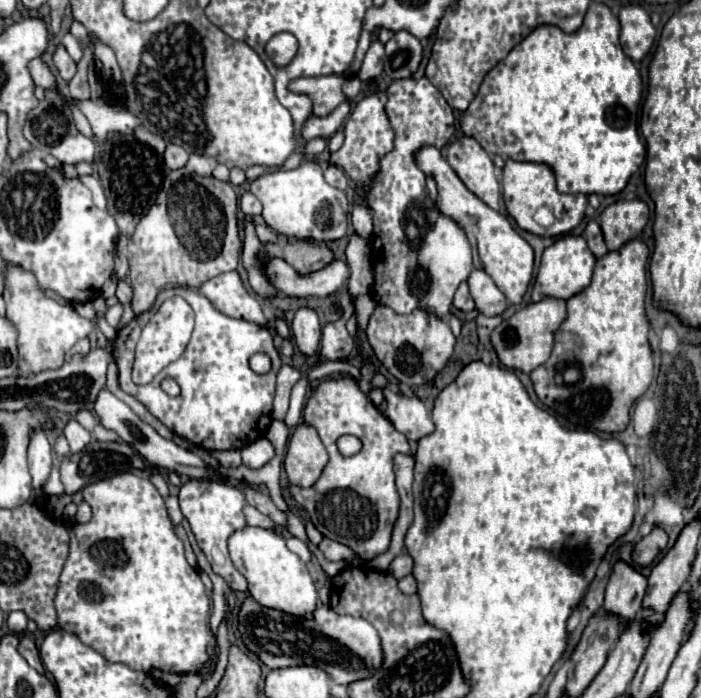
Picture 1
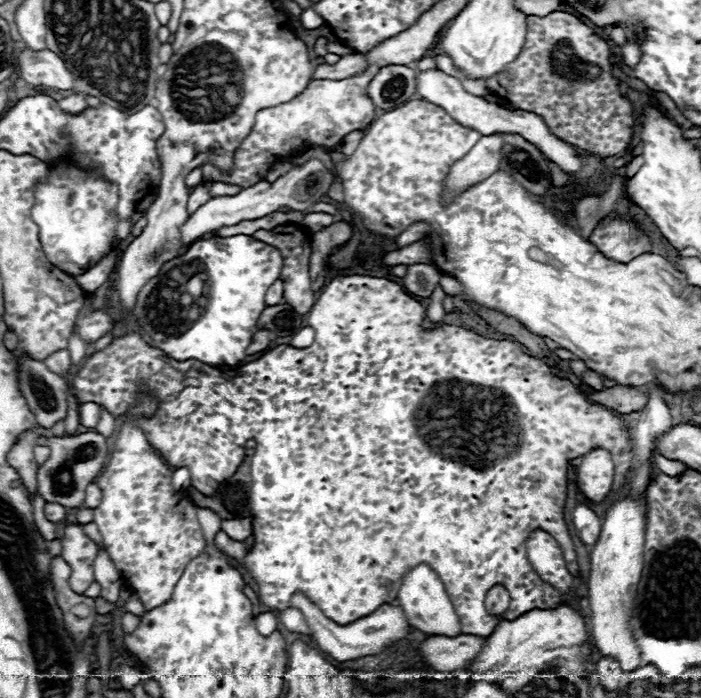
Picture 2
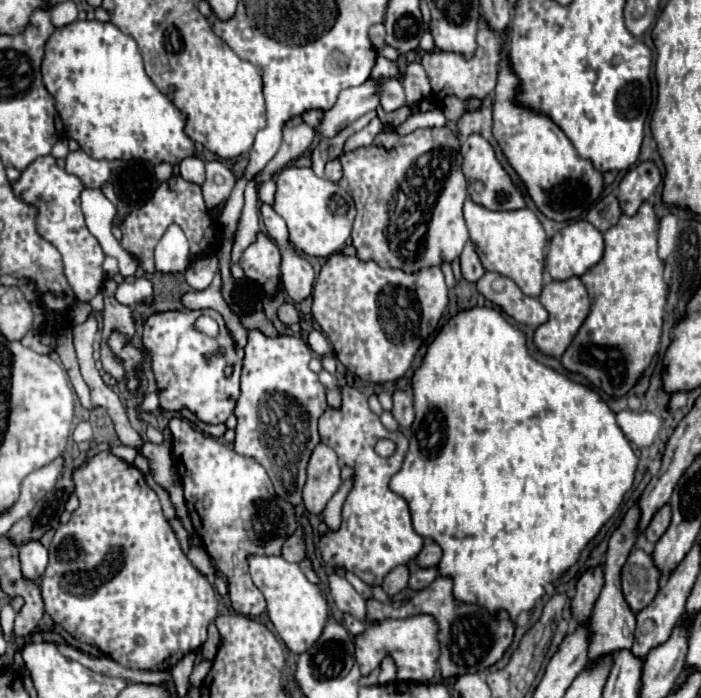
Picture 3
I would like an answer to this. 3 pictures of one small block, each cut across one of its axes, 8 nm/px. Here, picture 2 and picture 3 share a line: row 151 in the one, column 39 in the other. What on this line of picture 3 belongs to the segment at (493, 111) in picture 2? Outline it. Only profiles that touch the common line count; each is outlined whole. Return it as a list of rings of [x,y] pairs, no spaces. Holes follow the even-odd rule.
[[[28,540],[20,544],[20,562],[26,578],[38,580],[48,564],[48,550],[38,540]]]

